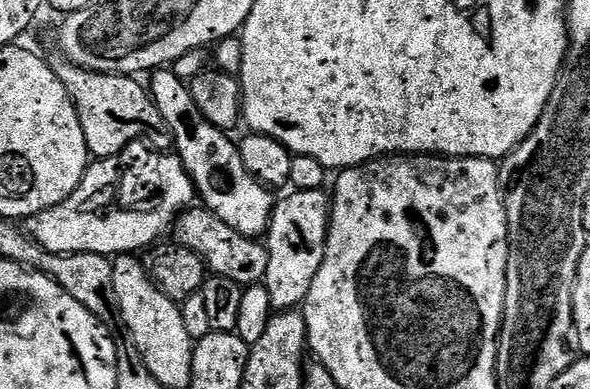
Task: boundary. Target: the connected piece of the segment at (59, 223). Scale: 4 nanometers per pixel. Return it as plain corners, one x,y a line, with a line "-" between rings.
99,158
88,167
81,178
77,190
69,194
57,206
41,210
26,217
25,231
47,252
88,252
108,258
118,258
128,254
139,254
150,249
160,238
172,231
177,217
196,203
195,183
184,170
174,175
169,182
167,201
152,217
111,216
111,164
106,158

